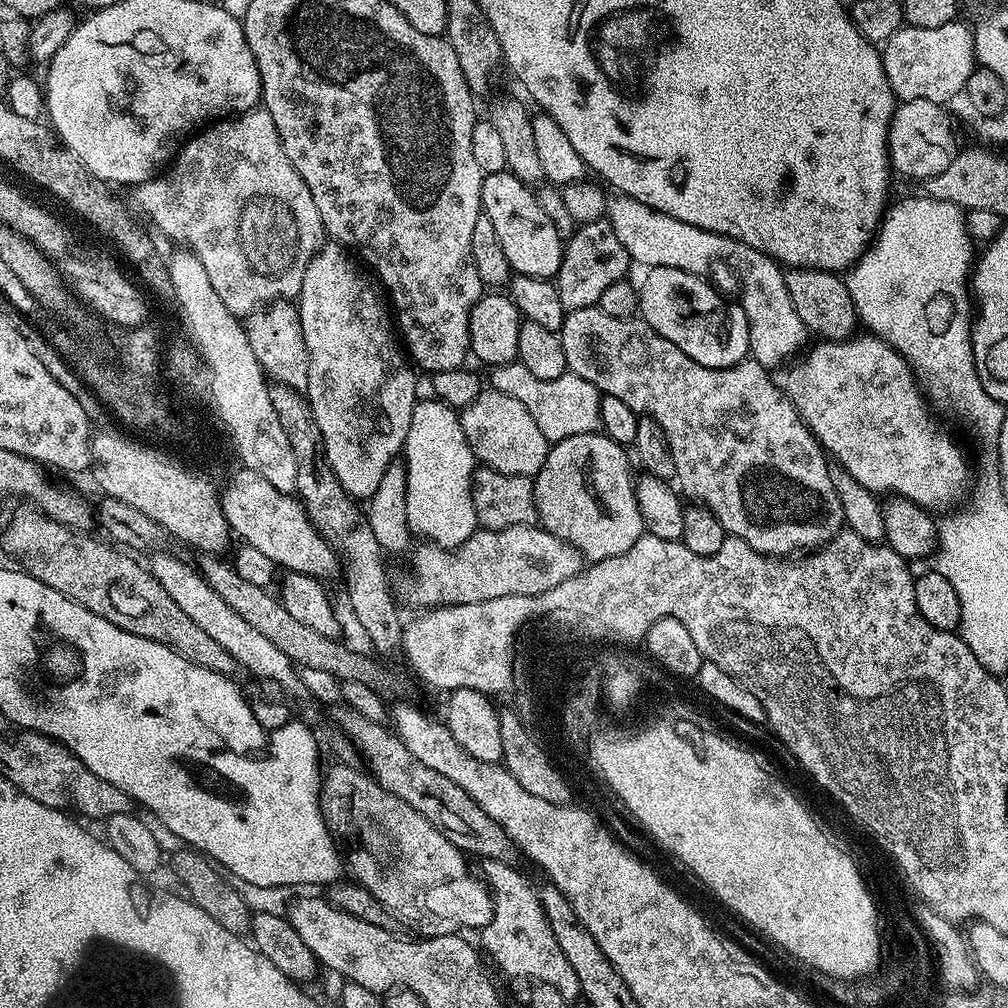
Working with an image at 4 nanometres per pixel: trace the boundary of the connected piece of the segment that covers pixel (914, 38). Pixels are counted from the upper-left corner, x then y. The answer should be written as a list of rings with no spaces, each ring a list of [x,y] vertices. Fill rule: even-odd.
[[[955,20],[937,29],[904,25],[884,42],[881,49],[883,69],[899,101],[924,98],[947,105],[963,93],[976,63],[975,33],[961,22]]]

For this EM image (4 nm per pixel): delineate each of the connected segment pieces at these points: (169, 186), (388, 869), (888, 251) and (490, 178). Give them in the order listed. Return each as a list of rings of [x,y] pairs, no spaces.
[[[263,106],[252,108],[249,112],[241,112],[235,118],[221,118],[209,123],[203,131],[193,135],[175,153],[167,171],[157,176],[156,179],[147,180],[145,184],[139,185],[135,192],[136,204],[148,215],[149,222],[162,235],[177,240],[180,243],[177,245],[187,246],[191,249],[202,262],[202,266],[206,266],[206,274],[210,274],[210,282],[214,282],[214,290],[218,290],[218,298],[222,298],[222,302],[226,302],[226,310],[230,310],[234,315],[241,318],[251,316],[253,312],[257,311],[261,302],[295,301],[302,290],[306,266],[310,266],[313,256],[320,251],[326,240],[324,223],[318,214],[318,206],[314,206],[314,198],[310,198],[310,186],[306,186],[306,182],[302,182],[302,174],[298,174],[298,170],[294,170],[290,158],[286,158],[286,150],[282,150],[282,142],[278,138],[274,118]]]
[[[333,763],[333,768],[323,773],[322,783],[320,786],[320,809],[324,812],[324,820],[328,824],[328,828],[342,841],[343,847],[346,849],[346,868],[350,873],[351,879],[360,886],[369,891],[385,907],[386,911],[397,917],[401,925],[405,929],[413,928],[413,933],[419,934],[424,938],[433,936],[447,936],[449,934],[460,934],[465,930],[463,928],[476,928],[475,930],[483,930],[490,922],[492,917],[492,894],[488,891],[488,885],[484,883],[479,875],[476,876],[468,869],[469,861],[466,859],[465,853],[454,847],[448,839],[445,838],[430,822],[426,822],[426,818],[422,818],[422,814],[418,814],[418,810],[414,810],[414,806],[406,806],[406,802],[402,802],[402,798],[398,798],[394,794],[390,794],[378,783],[367,771],[361,770],[359,767],[351,764]]]
[[[927,194],[919,195],[908,196],[897,204],[895,201],[885,211],[874,242],[847,269],[846,283],[850,298],[856,307],[859,323],[863,327],[865,324],[869,333],[887,341],[891,348],[906,357],[925,397],[933,405],[941,404],[949,408],[972,431],[973,438],[982,447],[992,450],[1000,438],[1006,408],[990,398],[990,394],[986,394],[972,353],[974,300],[970,295],[969,284],[974,267],[974,242],[964,225],[965,209],[949,200],[939,200]]]
[[[510,171],[489,172],[482,182],[482,194],[480,195],[483,215],[494,222],[494,231],[498,233],[498,242],[506,254],[506,262],[510,262],[513,273],[517,276],[533,276],[543,280],[555,277],[564,257],[565,241],[560,238],[558,230],[549,215],[542,210],[542,206],[536,201],[536,192],[529,185],[522,183],[520,179]]]

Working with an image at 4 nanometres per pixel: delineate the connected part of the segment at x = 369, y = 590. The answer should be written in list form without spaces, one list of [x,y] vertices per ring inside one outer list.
[[[275,382],[269,383],[268,389],[270,402],[274,402],[274,410],[278,410],[278,422],[282,422],[286,438],[290,438],[294,462],[298,462],[295,495],[303,504],[312,524],[320,531],[321,538],[336,551],[342,565],[342,576],[344,572],[344,584],[348,587],[348,604],[361,630],[368,635],[369,642],[378,651],[397,651],[404,637],[404,624],[400,620],[392,588],[388,585],[388,574],[384,570],[386,553],[378,546],[374,530],[370,530],[365,509],[350,494],[346,494],[346,490],[342,490],[342,482],[338,482],[334,470],[330,468],[324,453],[322,434],[318,430],[318,422],[307,395],[301,389]]]

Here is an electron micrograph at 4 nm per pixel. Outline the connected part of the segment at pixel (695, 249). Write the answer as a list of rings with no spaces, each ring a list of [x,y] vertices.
[[[615,195],[609,201],[606,218],[614,226],[614,232],[622,246],[626,247],[629,257],[644,268],[678,268],[695,276],[722,280],[729,276],[729,264],[733,262],[742,294],[738,300],[746,314],[749,353],[751,359],[760,365],[773,369],[805,347],[807,328],[790,301],[783,269],[772,257],[739,240],[680,222],[632,196]]]

